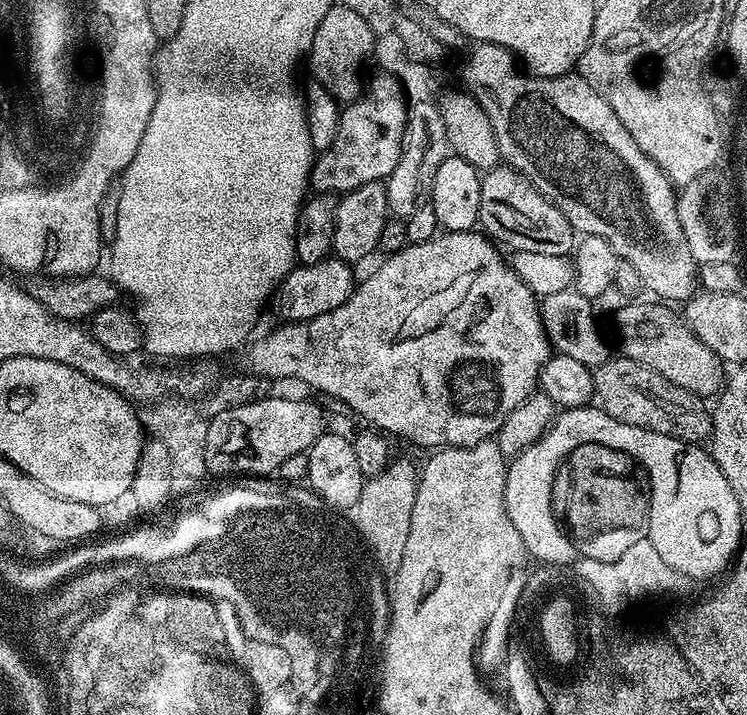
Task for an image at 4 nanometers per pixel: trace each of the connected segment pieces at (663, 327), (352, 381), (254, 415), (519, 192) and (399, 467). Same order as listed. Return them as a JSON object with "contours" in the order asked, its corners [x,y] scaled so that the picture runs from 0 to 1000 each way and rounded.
{"contours":[[[[835,422],[835,427],[825,436],[825,464],[830,469],[829,491],[842,503],[886,523],[886,529],[902,534],[902,540],[913,540],[913,545],[924,545],[930,554],[957,555],[972,536],[972,510],[961,501],[961,495],[956,495],[956,490],[950,490],[950,484],[945,484],[945,478],[940,478],[932,471],[929,462],[914,441],[906,432],[905,436],[900,432],[904,429],[889,422],[873,422],[878,425],[846,424],[851,422]]],[[[647,323],[596,324],[577,330],[570,338],[546,341],[545,345],[510,362],[509,375],[503,375],[493,387],[478,396],[471,414],[452,428],[452,434],[442,434],[442,439],[426,439],[426,445],[414,448],[392,448],[376,452],[376,459],[355,467],[349,476],[339,474],[331,483],[332,494],[327,503],[332,508],[331,519],[360,534],[368,531],[403,531],[450,559],[456,559],[466,571],[473,571],[487,587],[494,587],[497,597],[526,604],[552,621],[564,621],[572,629],[590,627],[628,627],[640,618],[663,611],[664,603],[683,585],[683,573],[703,559],[711,548],[719,547],[723,536],[723,519],[736,497],[734,469],[728,464],[726,425],[720,415],[693,389],[684,368],[668,352],[671,348]]],[[[360,551],[329,568],[303,573],[278,587],[278,610],[273,625],[273,645],[280,662],[289,666],[351,666],[368,662],[383,641],[404,635],[418,625],[420,617],[436,601],[434,576],[418,559],[390,559],[386,554]]],[[[684,232],[655,235],[644,245],[643,259],[643,313],[660,337],[681,341],[681,348],[693,352],[715,350],[715,355],[767,357],[774,330],[758,299],[752,299],[750,290],[730,277],[699,242]]],[[[526,642],[513,660],[489,670],[485,691],[479,691],[479,702],[470,717],[478,741],[487,748],[487,755],[498,765],[505,786],[519,803],[529,803],[533,792],[538,792],[538,773],[544,769],[544,752],[549,747],[549,724],[554,713],[558,676],[560,649],[552,643]]]]}

